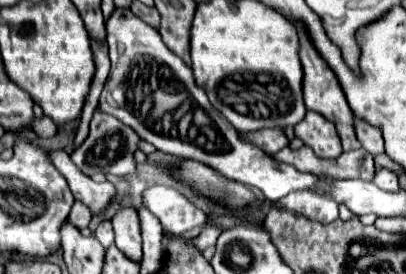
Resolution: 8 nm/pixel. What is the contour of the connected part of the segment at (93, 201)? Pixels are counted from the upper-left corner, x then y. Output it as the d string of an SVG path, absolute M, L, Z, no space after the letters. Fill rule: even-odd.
M48 151L48 159L56 169L62 173L62 177L68 181L70 191L74 199L82 201L92 209L92 213L100 213L108 207L110 199L116 195L116 189L112 183L94 183L90 177L86 177L82 171L72 165L72 159L66 151Z

